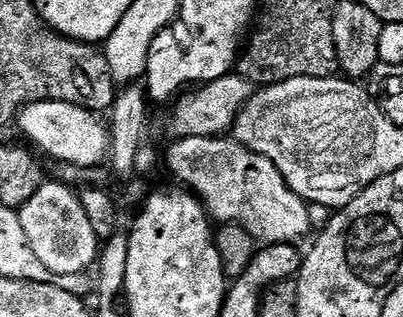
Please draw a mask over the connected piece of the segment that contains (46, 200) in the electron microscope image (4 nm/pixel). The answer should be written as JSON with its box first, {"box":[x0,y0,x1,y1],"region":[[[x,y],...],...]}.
{"box":[19,181,99,275],"region":[[[46,181],[31,199],[19,208],[23,233],[31,245],[31,253],[51,269],[53,275],[79,275],[98,262],[99,240],[91,221],[83,210],[78,192],[70,184]]]}

